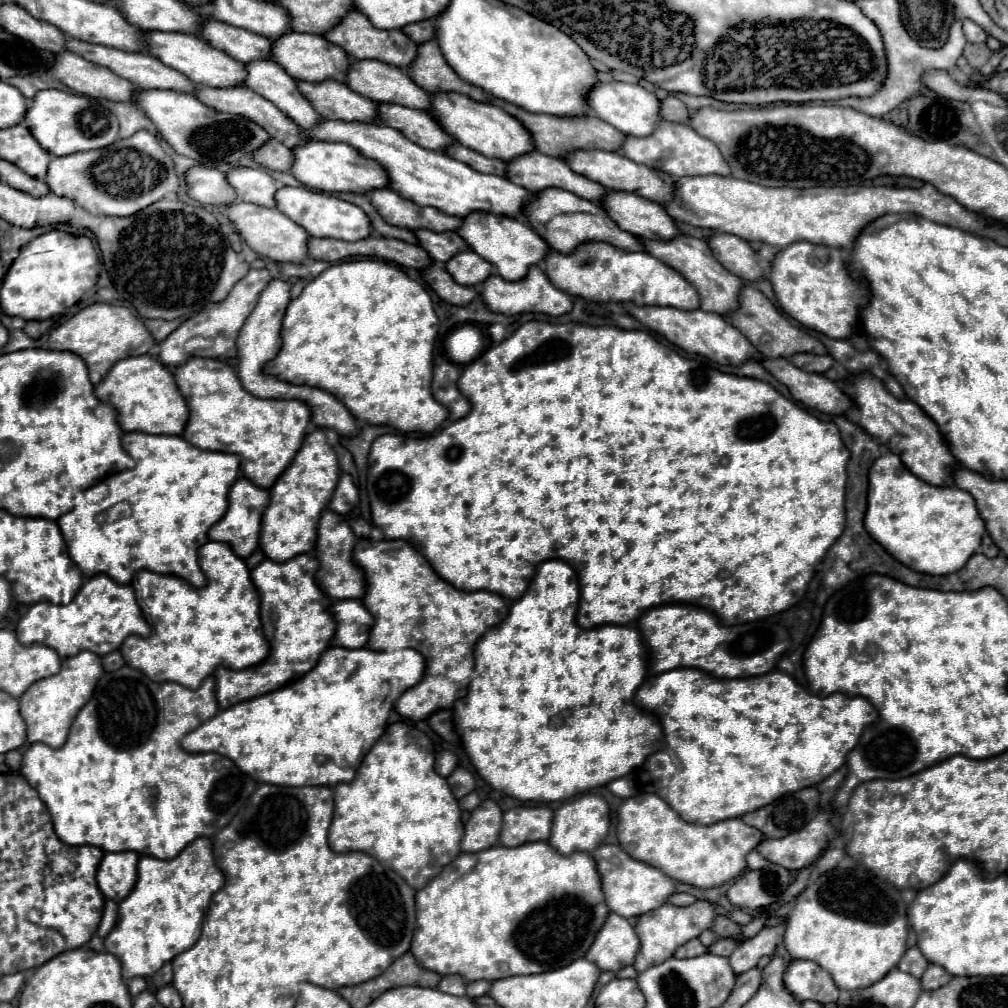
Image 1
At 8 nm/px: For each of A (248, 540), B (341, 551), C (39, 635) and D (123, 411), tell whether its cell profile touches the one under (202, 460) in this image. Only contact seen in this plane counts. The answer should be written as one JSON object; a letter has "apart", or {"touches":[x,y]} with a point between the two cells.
{"A":{"touches":[225,511]},"B":"apart","C":{"touches":[109,578]},"D":{"touches":[151,434]}}

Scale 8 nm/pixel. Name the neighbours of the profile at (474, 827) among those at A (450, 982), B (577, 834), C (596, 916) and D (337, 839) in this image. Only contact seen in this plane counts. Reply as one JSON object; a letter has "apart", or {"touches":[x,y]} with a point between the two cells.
{"A":"apart","B":"apart","C":{"touches":[479,850]},"D":{"touches":[461,837]}}

